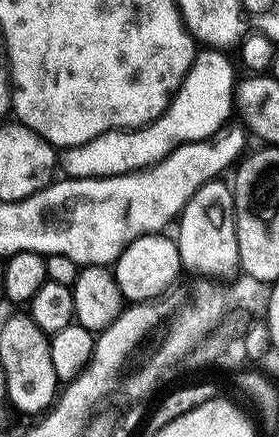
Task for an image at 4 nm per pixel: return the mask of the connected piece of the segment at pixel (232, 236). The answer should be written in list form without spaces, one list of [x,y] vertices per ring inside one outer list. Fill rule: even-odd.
[[[217,179],[198,187],[180,212],[178,226],[180,230],[174,233],[174,240],[180,252],[180,264],[185,270],[194,269],[200,275],[220,275],[216,273],[237,272],[240,256],[238,255],[238,231],[236,230],[236,196],[232,193],[232,186],[224,179]]]

